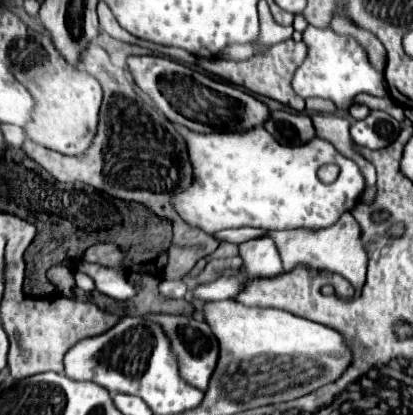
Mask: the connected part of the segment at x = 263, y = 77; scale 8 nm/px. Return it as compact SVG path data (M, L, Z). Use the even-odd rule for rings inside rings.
M281 42L281 44L275 44L269 54L259 56L259 58L253 56L253 58L241 60L241 62L223 60L223 58L199 58L197 64L205 72L215 74L215 76L219 76L219 78L223 78L223 80L227 80L231 84L245 86L247 90L251 90L255 94L261 94L261 96L267 96L267 98L275 98L277 102L281 102L285 106L291 106L293 110L303 112L305 102L293 92L291 78L293 78L293 72L299 68L299 64L305 60L305 54L307 54L307 46L303 42Z

